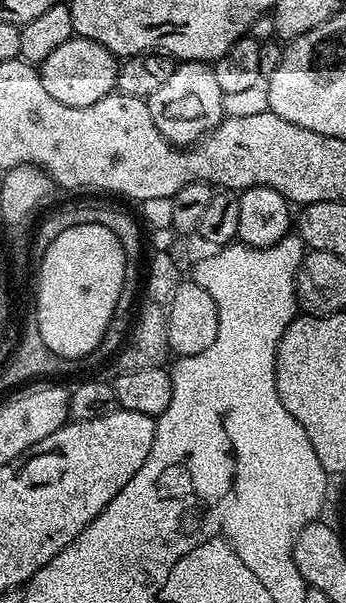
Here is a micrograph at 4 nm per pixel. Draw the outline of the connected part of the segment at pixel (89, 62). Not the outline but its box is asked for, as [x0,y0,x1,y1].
[39,35,118,106]

